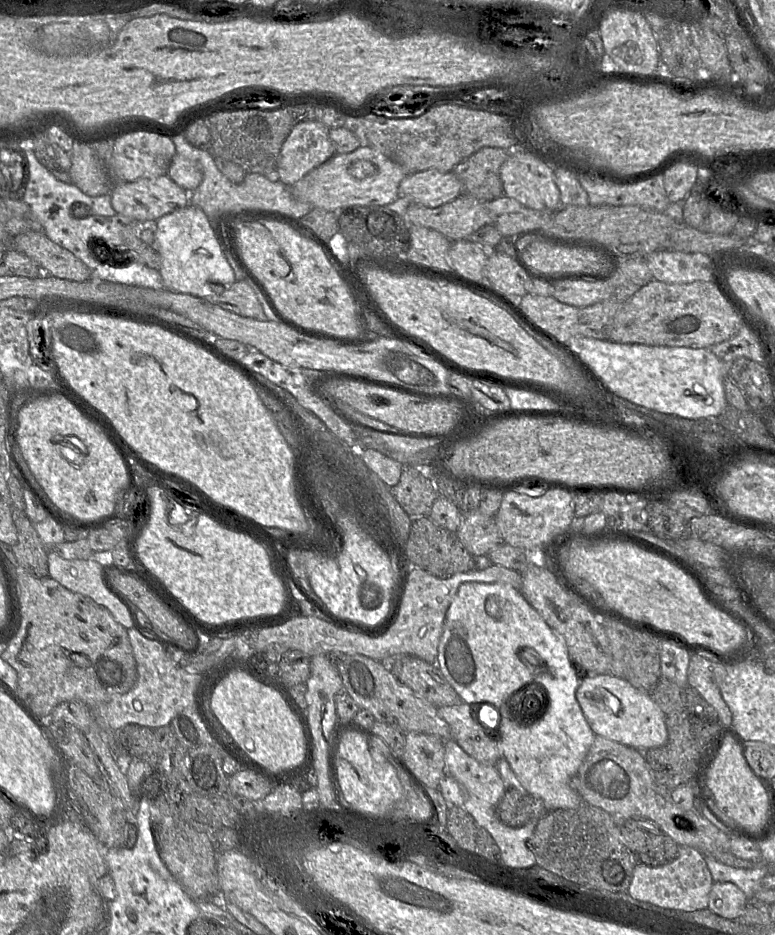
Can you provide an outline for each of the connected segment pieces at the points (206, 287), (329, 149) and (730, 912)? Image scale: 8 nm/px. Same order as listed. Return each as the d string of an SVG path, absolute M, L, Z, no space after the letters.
M195 205L177 209L155 222L154 249L161 257L159 272L168 291L207 297L222 294L236 282L210 219Z
M312 120L295 123L277 160L279 180L292 186L336 154L329 128Z
M714 882L709 893L708 909L726 919L738 919L748 903L744 892L731 882Z

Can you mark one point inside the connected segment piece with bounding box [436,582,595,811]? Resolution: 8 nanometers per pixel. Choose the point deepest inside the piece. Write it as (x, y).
(494, 643)

